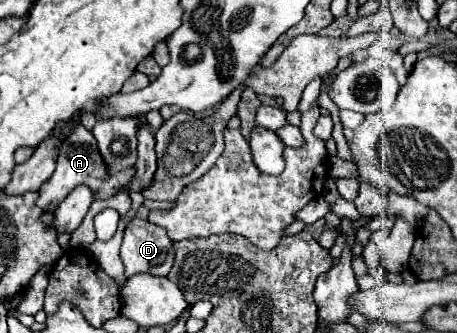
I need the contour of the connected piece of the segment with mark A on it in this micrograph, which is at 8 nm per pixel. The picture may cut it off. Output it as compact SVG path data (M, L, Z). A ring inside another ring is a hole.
M80 122L72 124L72 132L60 142L58 148L58 158L56 158L56 170L54 174L40 186L40 198L36 200L36 204L44 206L46 210L56 208L68 194L72 188L76 188L78 184L86 184L88 188L92 188L92 192L96 192L96 198L108 198L114 196L118 192L120 186L124 186L130 178L134 176L134 172L120 172L116 176L112 176L108 172L108 168L104 168L104 160L96 148L96 140L92 136L90 130L86 130Z

